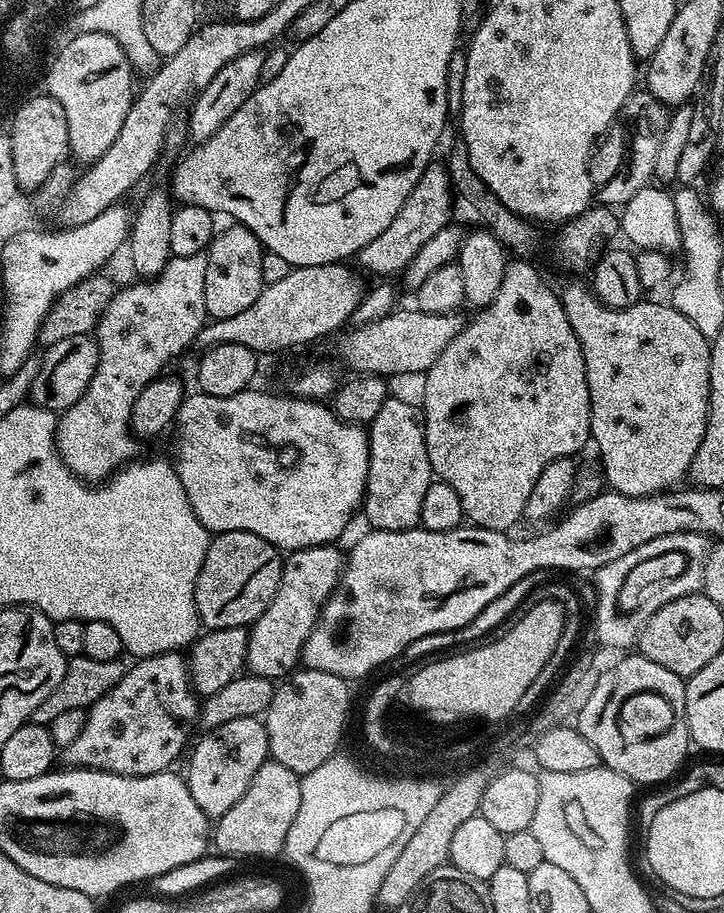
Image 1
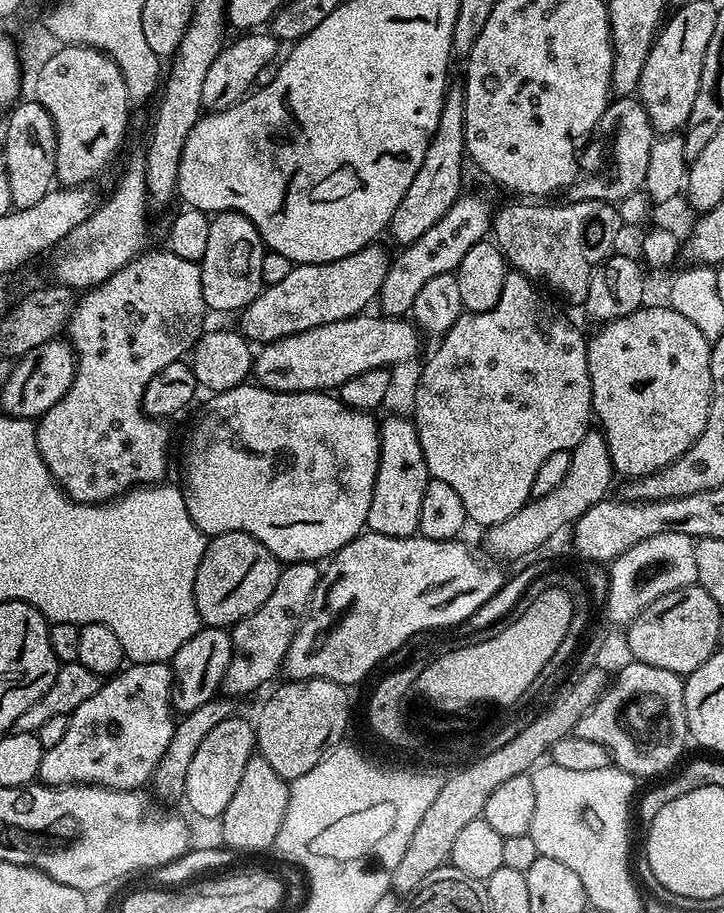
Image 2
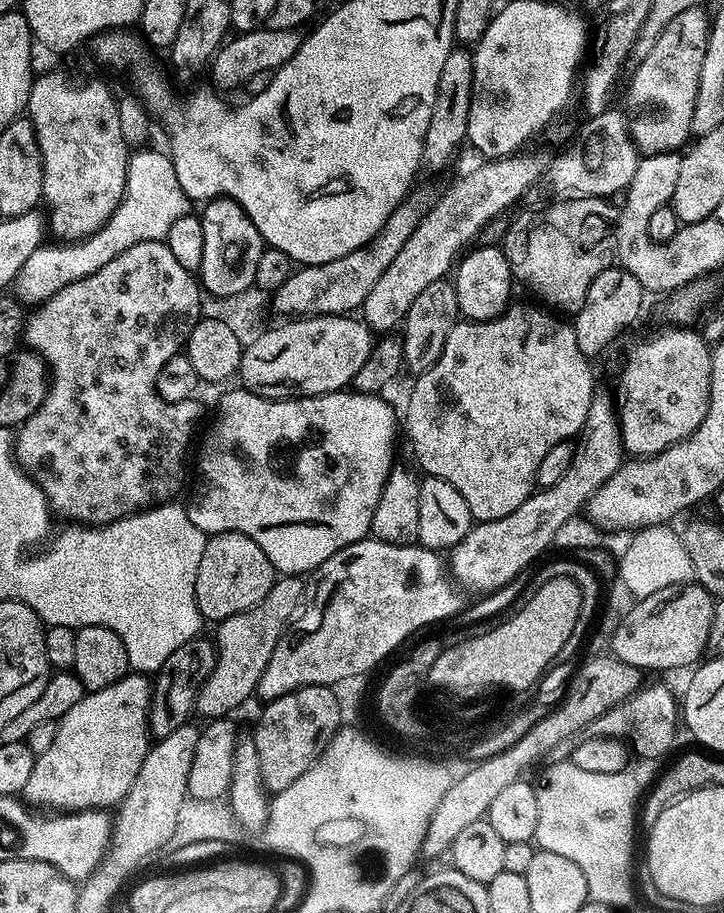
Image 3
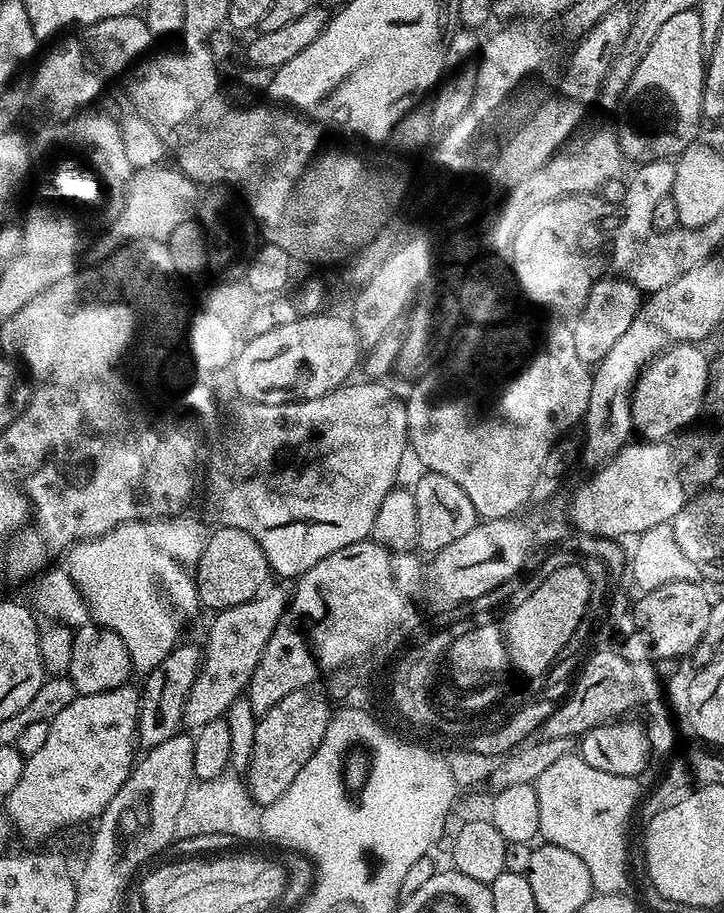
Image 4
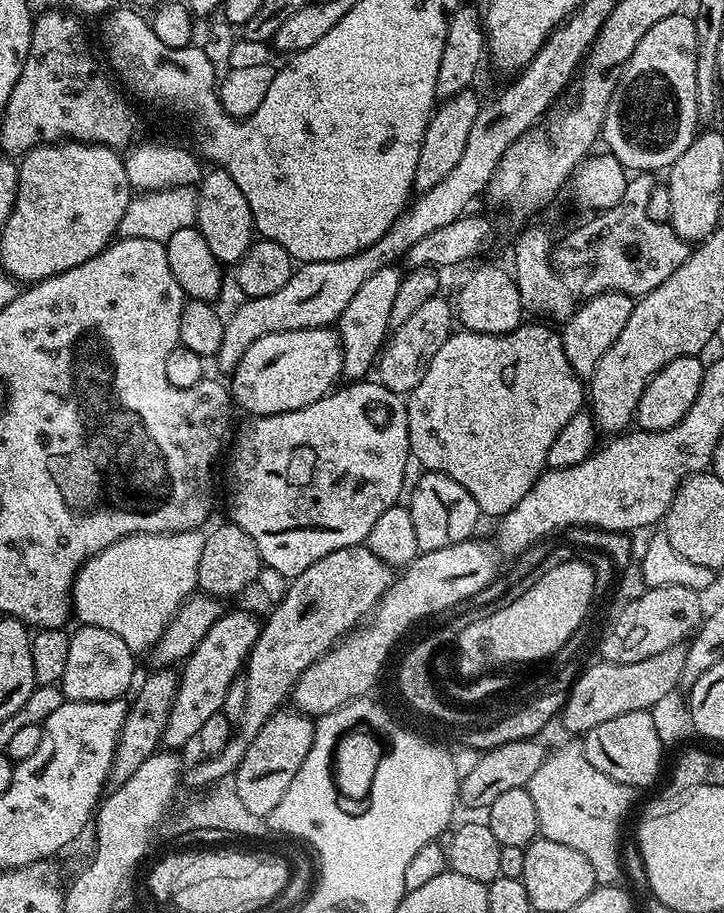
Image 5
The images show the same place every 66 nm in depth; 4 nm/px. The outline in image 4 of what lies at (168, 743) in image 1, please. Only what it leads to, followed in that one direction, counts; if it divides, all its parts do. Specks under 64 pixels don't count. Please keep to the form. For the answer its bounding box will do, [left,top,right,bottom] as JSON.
[6,686,140,840]

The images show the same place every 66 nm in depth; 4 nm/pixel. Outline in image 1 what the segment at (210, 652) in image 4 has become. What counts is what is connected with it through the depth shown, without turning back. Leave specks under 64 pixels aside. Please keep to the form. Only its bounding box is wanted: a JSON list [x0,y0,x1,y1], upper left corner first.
[247,543,346,682]

